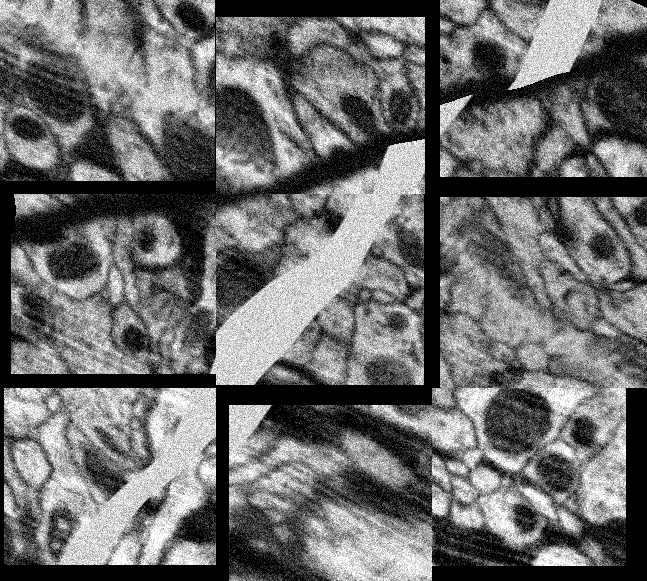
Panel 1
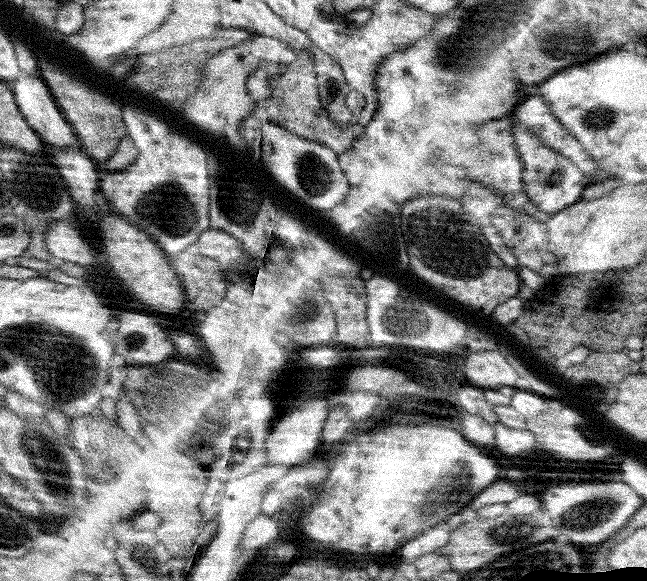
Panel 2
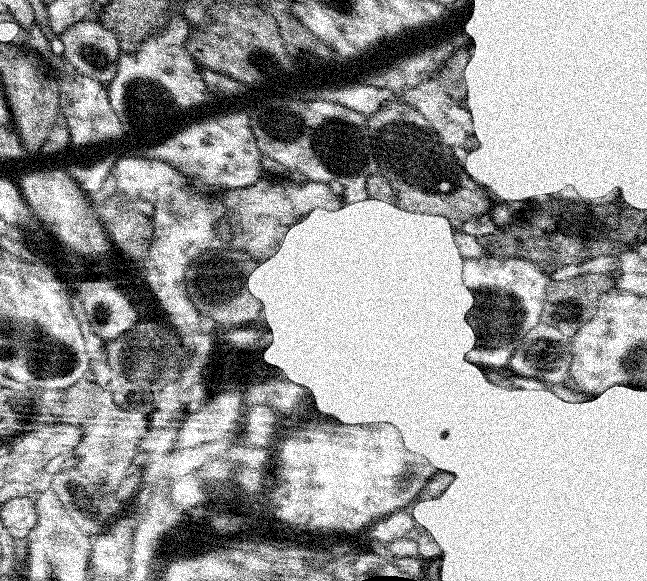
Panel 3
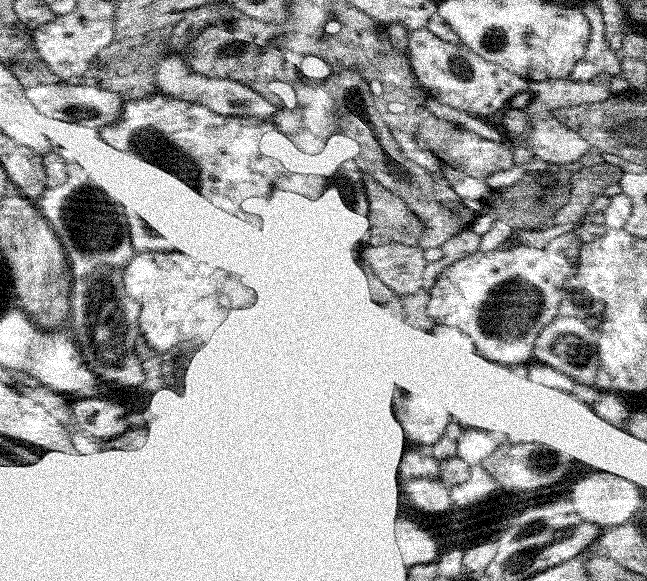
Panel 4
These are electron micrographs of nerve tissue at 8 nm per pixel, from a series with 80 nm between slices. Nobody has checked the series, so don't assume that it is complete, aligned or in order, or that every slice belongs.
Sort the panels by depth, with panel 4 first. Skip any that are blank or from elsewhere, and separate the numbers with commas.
4, 1, 3, 2

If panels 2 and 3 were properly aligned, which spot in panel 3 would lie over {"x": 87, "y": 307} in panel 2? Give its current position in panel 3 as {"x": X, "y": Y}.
{"x": 44, "y": 283}

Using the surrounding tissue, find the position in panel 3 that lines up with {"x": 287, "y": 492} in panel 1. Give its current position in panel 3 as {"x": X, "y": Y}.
{"x": 256, "y": 453}

